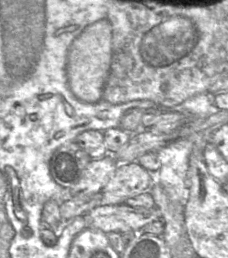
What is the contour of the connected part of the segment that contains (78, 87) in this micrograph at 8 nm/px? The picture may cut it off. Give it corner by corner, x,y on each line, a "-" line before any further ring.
107,18
88,25
72,42
67,59
68,84
81,101
98,102
109,76
112,60
112,27

